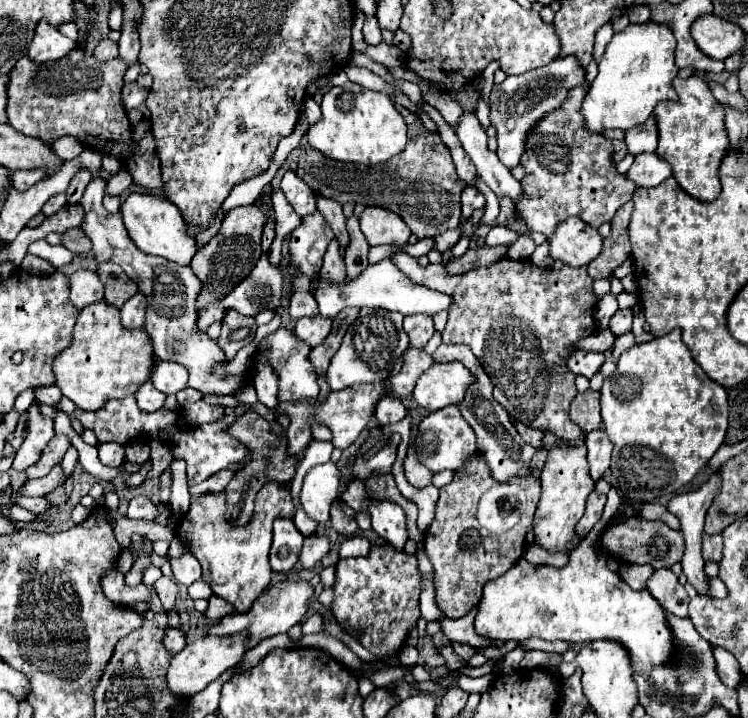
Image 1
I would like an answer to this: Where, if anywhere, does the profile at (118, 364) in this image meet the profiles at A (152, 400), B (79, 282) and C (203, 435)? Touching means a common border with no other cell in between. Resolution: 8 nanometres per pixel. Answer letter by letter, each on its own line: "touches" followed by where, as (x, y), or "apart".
A: touches (140, 385)
B: touches (90, 303)
C: touches (81, 408)

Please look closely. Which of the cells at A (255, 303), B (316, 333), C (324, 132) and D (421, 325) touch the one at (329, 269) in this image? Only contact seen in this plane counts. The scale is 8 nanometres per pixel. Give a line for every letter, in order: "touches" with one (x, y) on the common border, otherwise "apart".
A: apart
B: apart
C: apart
D: apart

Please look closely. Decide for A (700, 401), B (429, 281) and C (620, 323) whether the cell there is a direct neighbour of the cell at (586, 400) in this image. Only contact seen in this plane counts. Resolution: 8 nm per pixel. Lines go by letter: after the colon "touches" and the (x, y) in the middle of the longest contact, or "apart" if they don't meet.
A: touches (600, 410)
B: touches (572, 419)
C: apart

